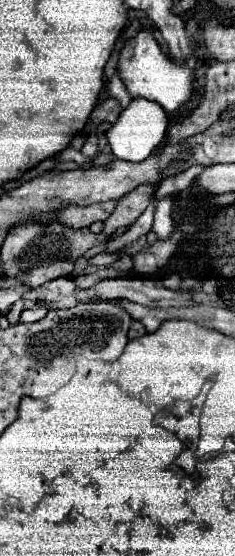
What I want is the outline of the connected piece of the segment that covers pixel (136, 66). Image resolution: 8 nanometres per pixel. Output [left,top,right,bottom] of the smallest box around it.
[118,30,194,112]

